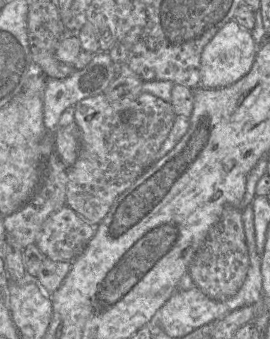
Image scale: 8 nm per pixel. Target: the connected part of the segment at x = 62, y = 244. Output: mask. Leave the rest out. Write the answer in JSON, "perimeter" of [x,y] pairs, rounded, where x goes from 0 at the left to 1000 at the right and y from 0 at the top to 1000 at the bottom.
{"perimeter":[[[241,605],[167,655],[133,720],[170,761],[270,773],[352,687],[356,667]]]}

